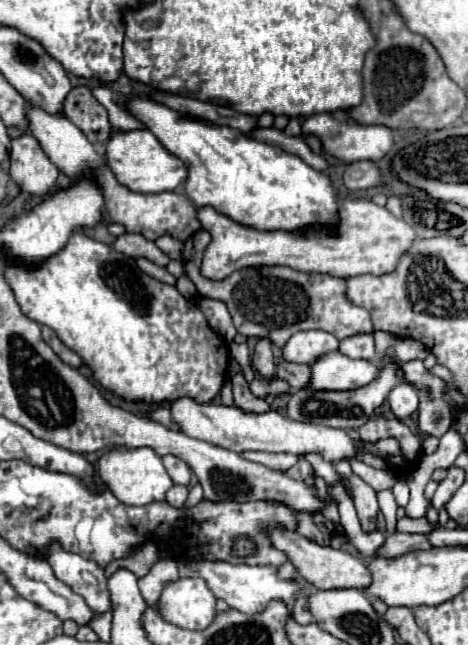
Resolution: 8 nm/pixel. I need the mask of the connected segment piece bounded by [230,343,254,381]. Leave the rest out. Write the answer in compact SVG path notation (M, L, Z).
M232 343L230 345L230 355L238 361L238 365L242 367L242 375L246 381L252 381L254 379L254 369L252 369L251 353L248 345L242 343L242 345L236 345Z

